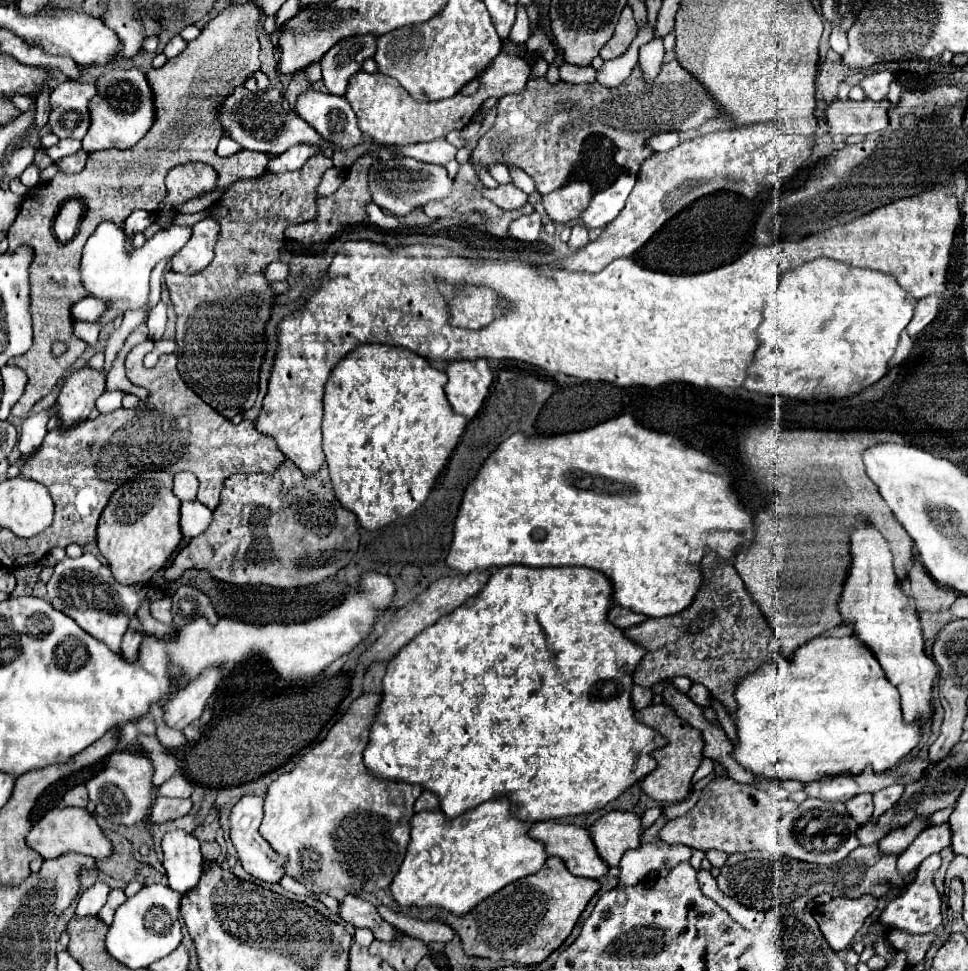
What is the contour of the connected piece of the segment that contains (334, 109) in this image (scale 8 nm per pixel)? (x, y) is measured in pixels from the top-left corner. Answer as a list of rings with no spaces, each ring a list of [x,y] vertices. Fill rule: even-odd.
[[[309,90],[297,100],[297,114],[315,128],[333,148],[349,150],[361,144],[361,130],[355,112],[343,96],[331,96]]]

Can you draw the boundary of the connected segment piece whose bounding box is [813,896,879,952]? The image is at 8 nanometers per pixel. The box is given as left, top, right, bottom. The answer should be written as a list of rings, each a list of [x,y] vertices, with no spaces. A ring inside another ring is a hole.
[[[837,896],[827,904],[819,904],[815,908],[815,920],[827,938],[829,946],[839,952],[849,948],[853,936],[861,930],[867,916],[871,916],[877,908],[875,896],[859,896],[845,898]]]

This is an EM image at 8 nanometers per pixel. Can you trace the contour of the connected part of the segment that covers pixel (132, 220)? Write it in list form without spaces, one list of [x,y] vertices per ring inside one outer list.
[[[144,210],[133,212],[125,221],[125,233],[127,234],[127,250],[131,249],[133,237],[137,232],[143,232],[152,224],[151,214]]]

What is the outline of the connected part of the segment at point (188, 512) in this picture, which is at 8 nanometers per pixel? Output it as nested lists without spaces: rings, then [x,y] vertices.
[[[199,500],[181,504],[181,532],[187,538],[199,536],[213,520],[213,512]]]

